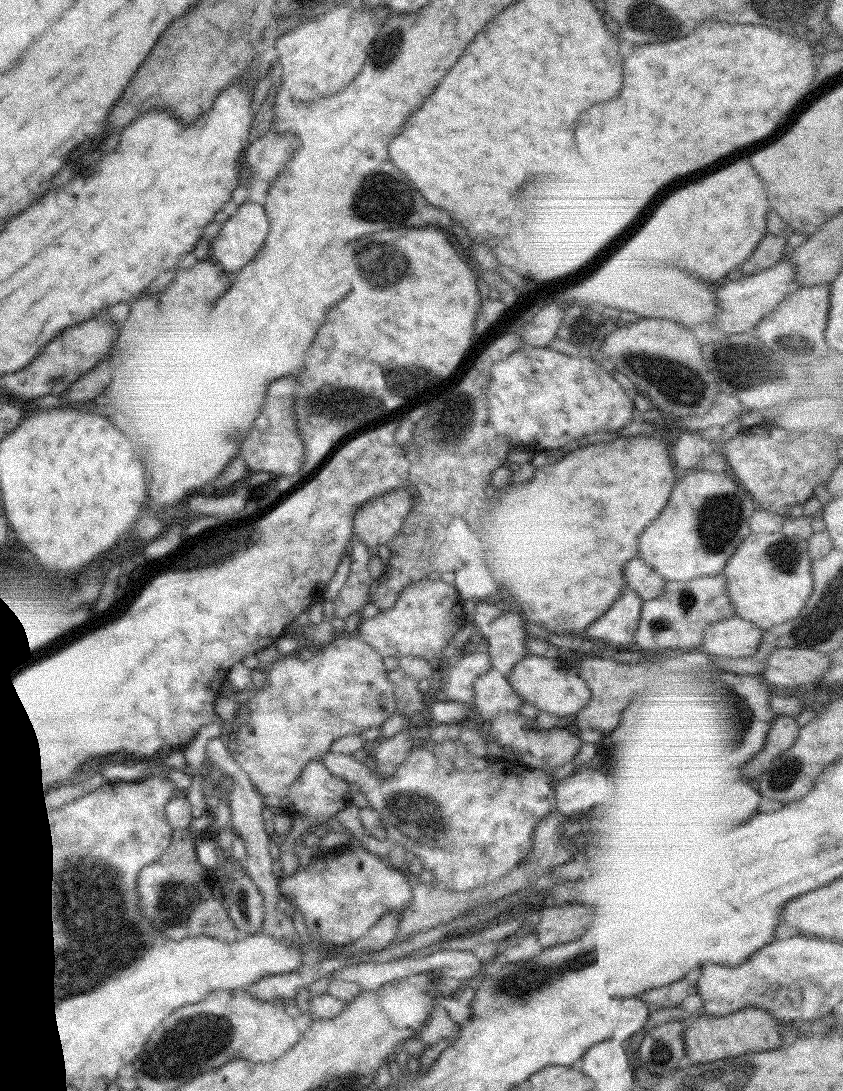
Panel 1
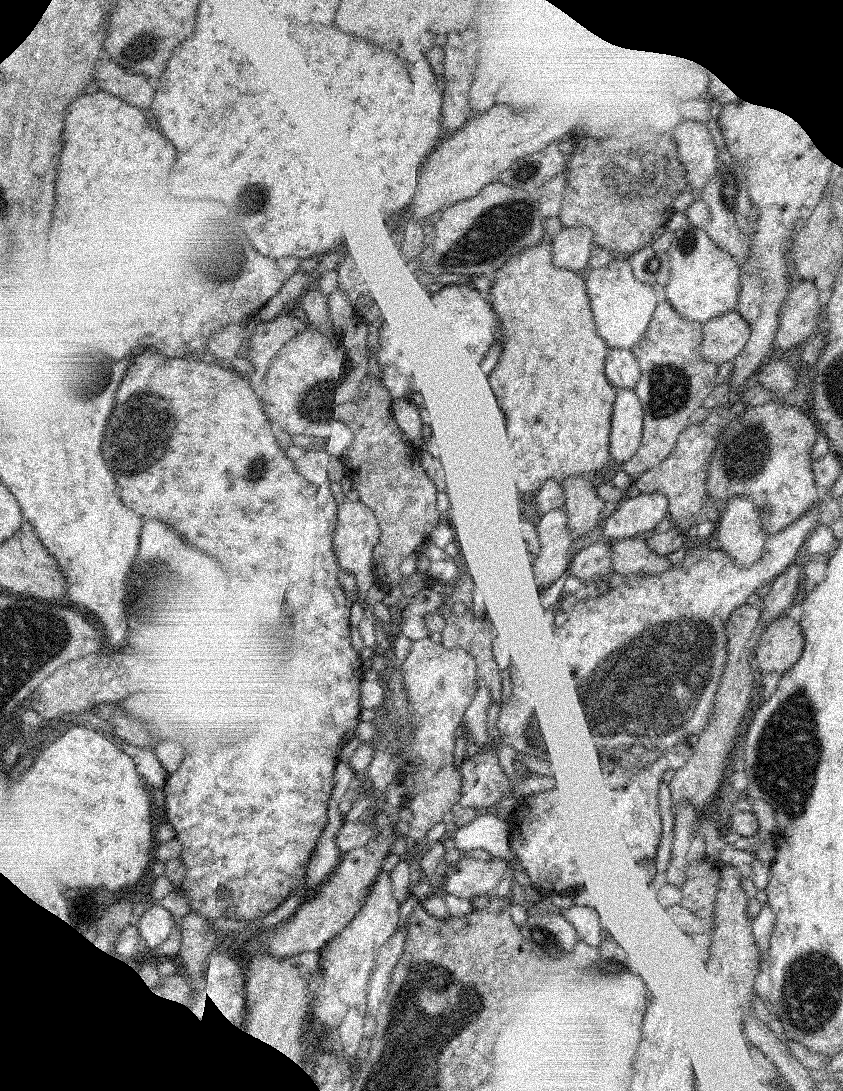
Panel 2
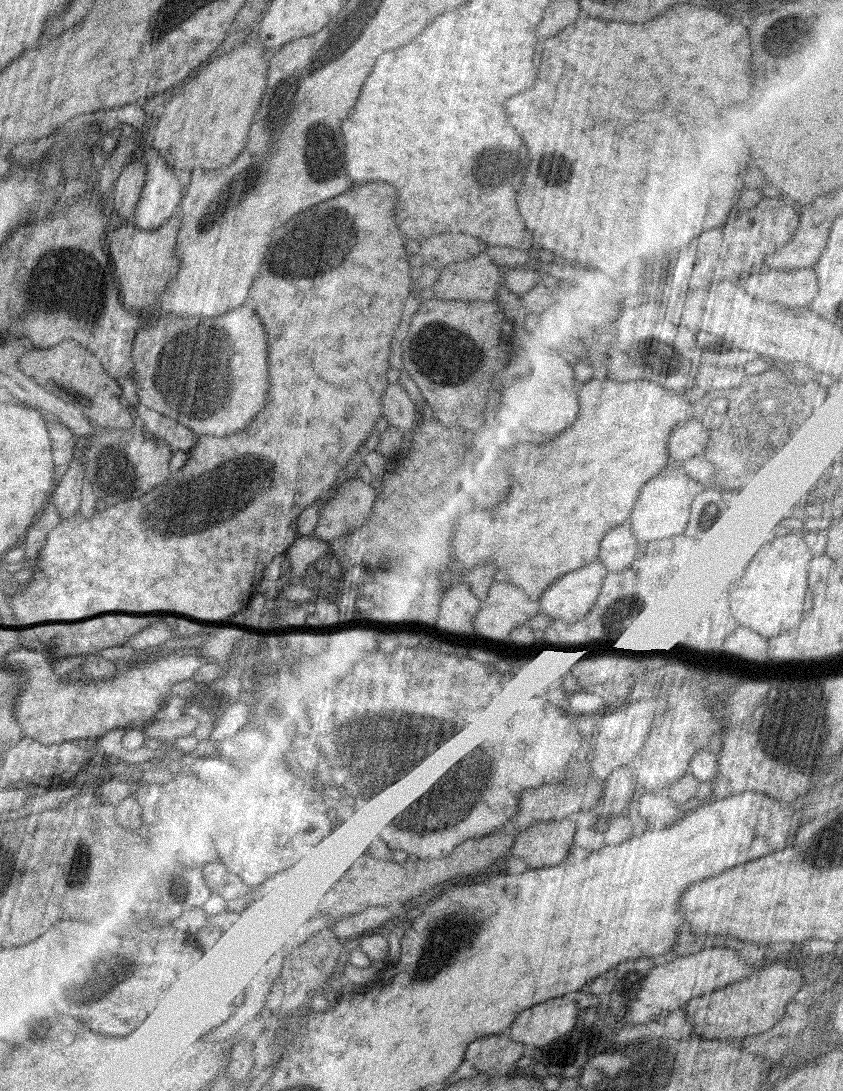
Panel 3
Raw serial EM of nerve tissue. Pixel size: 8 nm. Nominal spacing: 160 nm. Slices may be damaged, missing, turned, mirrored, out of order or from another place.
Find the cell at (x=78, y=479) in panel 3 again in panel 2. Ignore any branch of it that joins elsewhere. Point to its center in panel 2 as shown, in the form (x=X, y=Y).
(x=132, y=730)

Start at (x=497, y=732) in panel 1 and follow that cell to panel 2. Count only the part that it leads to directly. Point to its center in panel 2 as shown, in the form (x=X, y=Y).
(x=596, y=561)

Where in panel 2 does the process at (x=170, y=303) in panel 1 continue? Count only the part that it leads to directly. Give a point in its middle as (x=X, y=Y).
(x=22, y=564)

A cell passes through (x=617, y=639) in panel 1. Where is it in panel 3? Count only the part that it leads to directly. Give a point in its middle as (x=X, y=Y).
(x=572, y=597)

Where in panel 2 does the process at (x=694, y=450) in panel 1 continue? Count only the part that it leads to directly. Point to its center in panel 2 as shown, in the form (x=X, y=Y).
(x=573, y=245)

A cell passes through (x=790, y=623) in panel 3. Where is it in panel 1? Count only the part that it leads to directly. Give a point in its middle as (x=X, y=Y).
(x=770, y=578)

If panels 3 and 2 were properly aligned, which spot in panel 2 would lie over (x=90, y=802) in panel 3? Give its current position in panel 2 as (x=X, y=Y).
(x=423, y=937)

